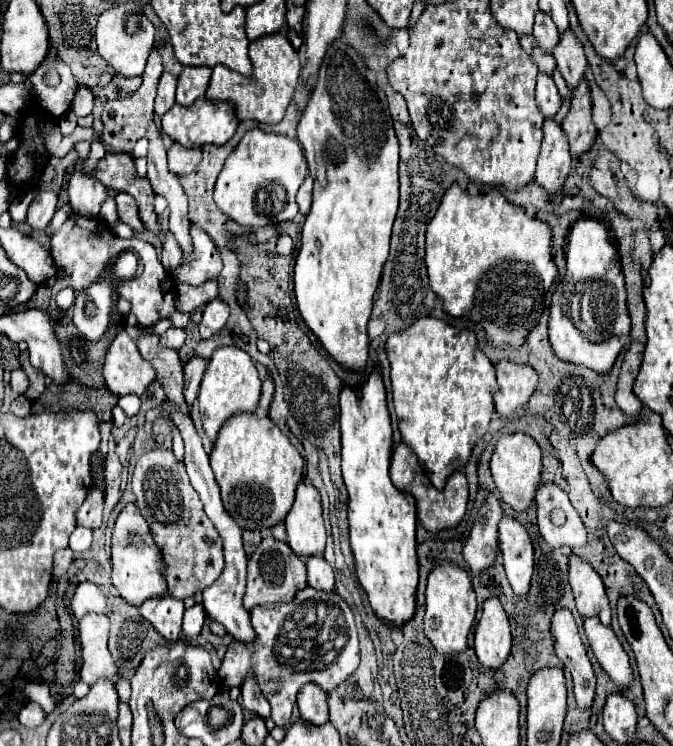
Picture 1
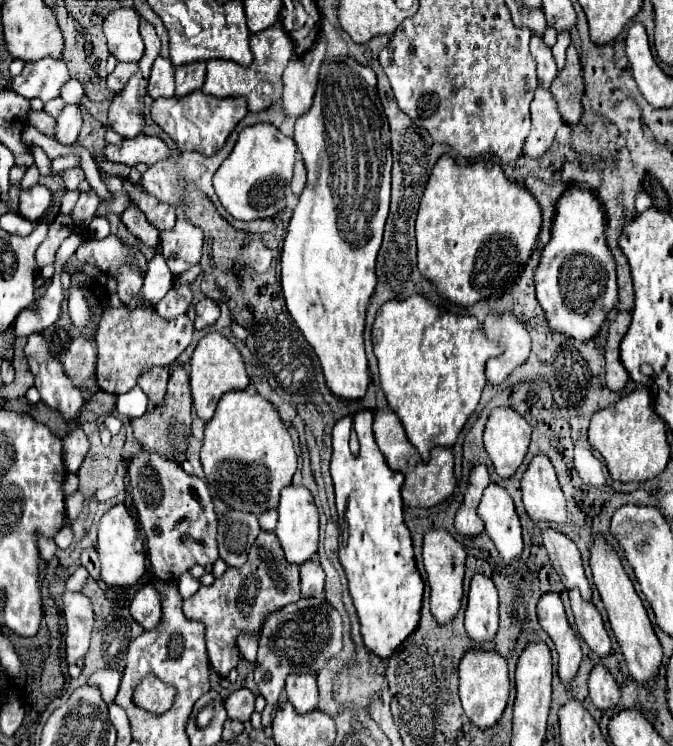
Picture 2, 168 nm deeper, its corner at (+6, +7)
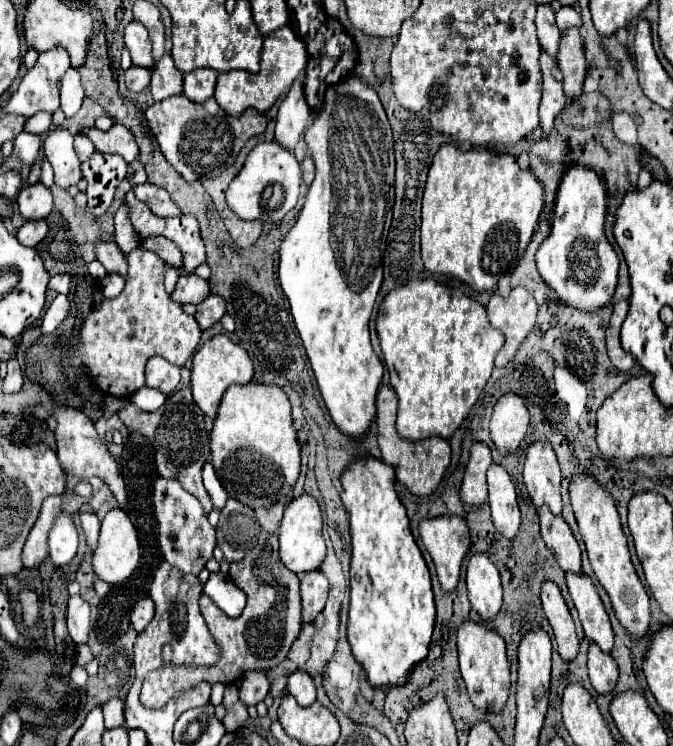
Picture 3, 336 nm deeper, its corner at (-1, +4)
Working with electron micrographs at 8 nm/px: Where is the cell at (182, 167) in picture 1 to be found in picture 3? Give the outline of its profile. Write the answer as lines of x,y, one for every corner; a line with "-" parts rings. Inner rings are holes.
113,123
109,131
99,131
97,127
83,127
81,133
91,139
95,145
95,151
99,153
117,153
121,155
127,163
135,161
135,155
139,155
139,149
135,147
135,137
127,127

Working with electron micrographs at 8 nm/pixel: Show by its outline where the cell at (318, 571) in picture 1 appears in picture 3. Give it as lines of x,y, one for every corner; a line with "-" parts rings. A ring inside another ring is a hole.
311,571
301,577
301,621
311,623
325,607
329,583
321,571

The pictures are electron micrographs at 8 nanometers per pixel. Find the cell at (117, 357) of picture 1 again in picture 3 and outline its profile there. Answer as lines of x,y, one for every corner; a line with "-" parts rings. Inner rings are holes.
135,247
127,255
127,265
125,289
115,299
103,299
99,309
87,315
81,337
69,351
71,367
79,369
83,365
89,381
113,397
129,397
145,385
145,363
149,357
159,355
183,367
201,339
197,321
183,313
165,291
165,261
143,247

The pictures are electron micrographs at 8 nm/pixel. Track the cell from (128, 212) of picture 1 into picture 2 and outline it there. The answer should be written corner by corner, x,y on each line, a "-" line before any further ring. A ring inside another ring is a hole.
130,202
128,208
120,214
120,220
124,222
124,226
126,226
134,236
138,236
140,240
144,240
144,244
148,244
148,246
152,246
152,248
158,246
160,238
158,238
156,228
152,228
152,224
148,224
146,216
144,216
132,202

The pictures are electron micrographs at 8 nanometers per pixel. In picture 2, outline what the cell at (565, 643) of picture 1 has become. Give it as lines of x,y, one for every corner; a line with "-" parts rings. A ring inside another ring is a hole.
548,592
538,602
538,622
546,630
546,634
552,638
556,650
558,650
558,676
564,684
570,684
580,668
582,662
582,650
580,642
574,636
566,612
562,606
562,600
556,592

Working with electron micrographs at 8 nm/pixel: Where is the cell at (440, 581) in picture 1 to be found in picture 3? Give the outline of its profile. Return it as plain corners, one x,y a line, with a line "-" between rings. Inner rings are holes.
439,515
419,523
419,537
435,561
443,591
453,591
459,581
463,557
469,549
469,527
459,515

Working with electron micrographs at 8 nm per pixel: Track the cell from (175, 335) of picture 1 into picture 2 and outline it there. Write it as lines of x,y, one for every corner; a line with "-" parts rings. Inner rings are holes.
180,286
180,288
172,288
158,304
156,304
156,312
160,314
160,318
164,320
172,320
180,314
184,314
192,302
192,292
190,286

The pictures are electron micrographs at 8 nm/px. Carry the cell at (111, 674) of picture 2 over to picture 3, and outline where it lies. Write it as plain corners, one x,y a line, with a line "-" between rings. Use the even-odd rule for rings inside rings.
111,699
103,705
103,715
105,715
105,727
125,727
124,701
121,699

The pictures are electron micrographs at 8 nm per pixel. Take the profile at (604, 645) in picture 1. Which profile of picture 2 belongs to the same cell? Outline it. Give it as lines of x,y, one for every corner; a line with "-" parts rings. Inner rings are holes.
576,588
570,592
570,602
572,602
572,612
574,612
574,618
576,618
578,632
584,638
584,642
600,658
608,656
610,648
612,648
610,646
610,636
608,636
608,632
604,628
602,616
596,610
596,606
590,604
590,602
584,602

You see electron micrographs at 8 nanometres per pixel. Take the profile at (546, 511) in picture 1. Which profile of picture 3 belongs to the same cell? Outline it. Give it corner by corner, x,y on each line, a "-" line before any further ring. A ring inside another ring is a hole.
539,439
527,449
523,481
537,507
545,503
555,515
561,513
561,471
547,439

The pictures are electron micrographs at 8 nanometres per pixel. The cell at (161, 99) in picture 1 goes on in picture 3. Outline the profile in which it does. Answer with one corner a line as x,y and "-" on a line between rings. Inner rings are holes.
163,55
159,63
151,71
151,85
149,85
153,99
163,101
173,95
181,95
183,91
183,73
175,67
171,55

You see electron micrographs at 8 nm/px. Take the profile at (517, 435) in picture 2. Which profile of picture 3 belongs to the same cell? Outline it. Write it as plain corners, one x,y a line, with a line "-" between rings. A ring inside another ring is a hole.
505,393
493,407
491,439
501,455
515,453
527,433
529,411
517,393

